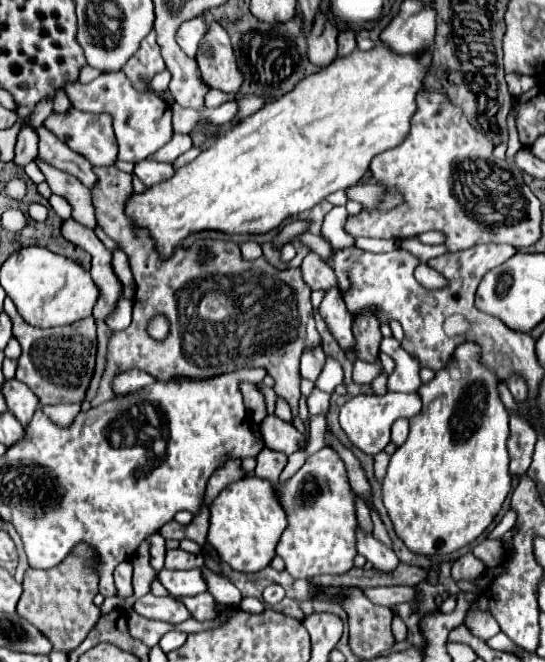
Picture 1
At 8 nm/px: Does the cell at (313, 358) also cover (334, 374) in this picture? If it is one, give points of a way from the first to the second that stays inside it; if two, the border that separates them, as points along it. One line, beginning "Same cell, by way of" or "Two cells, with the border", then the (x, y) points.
Two cells, with the border (315, 383), (317, 381), (317, 378), (319, 378), (319, 376), (321, 375), (323, 368), (325, 367), (326, 357)

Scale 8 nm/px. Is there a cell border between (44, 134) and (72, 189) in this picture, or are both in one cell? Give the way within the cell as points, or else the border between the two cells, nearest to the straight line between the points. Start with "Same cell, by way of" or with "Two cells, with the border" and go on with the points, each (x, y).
Two cells, with the border (38, 157), (42, 157), (44, 161), (48, 161), (55, 168), (76, 176), (81, 181), (81, 184), (90, 187)

